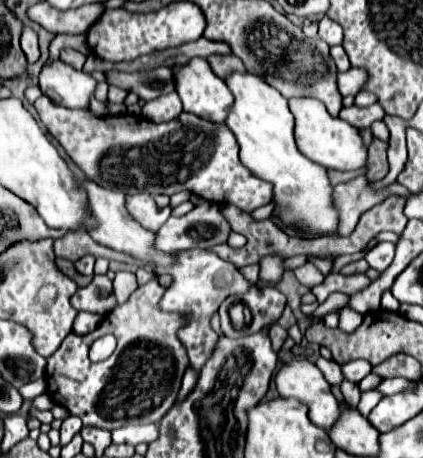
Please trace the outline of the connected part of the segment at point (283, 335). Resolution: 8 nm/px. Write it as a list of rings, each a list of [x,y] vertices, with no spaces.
[[[274,324],[274,326],[272,326],[272,346],[274,346],[276,352],[280,350],[280,346],[284,344],[286,338],[288,338],[288,330],[282,328],[280,324]]]

